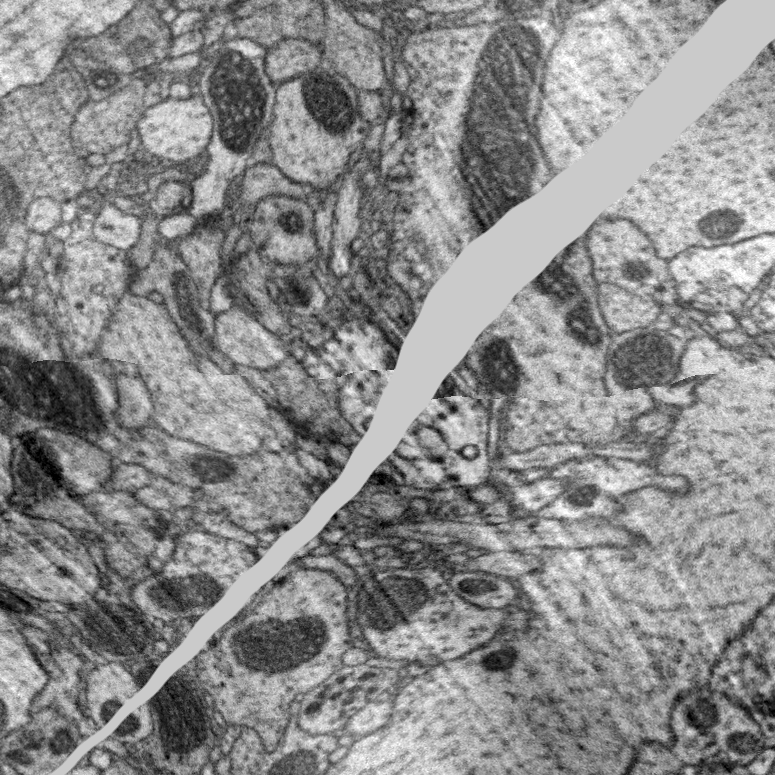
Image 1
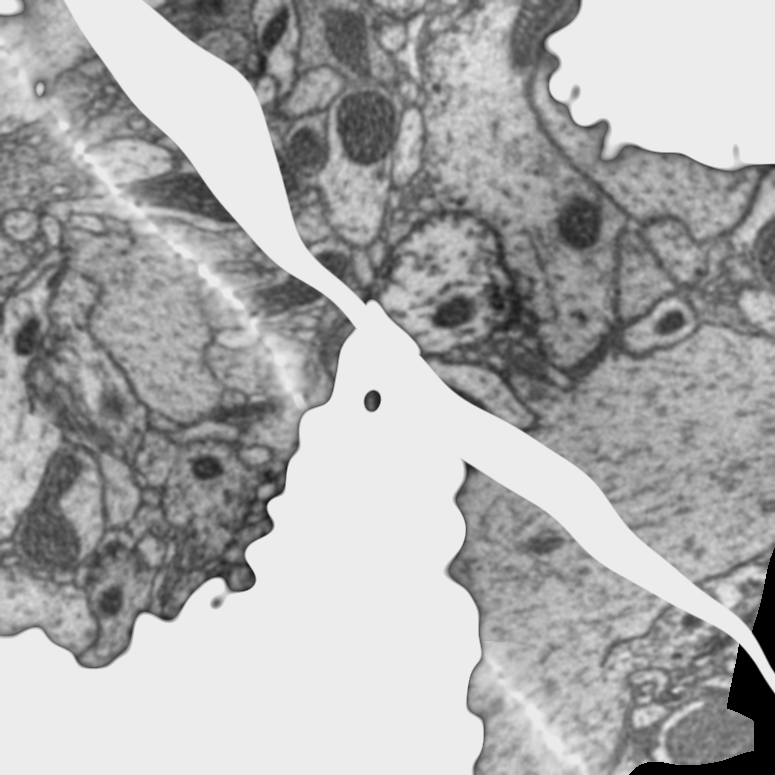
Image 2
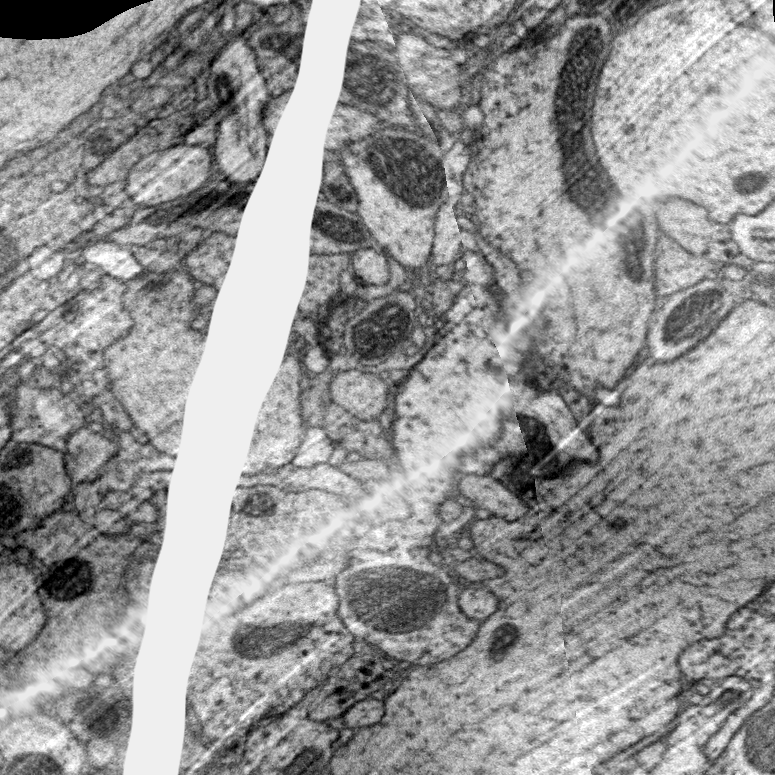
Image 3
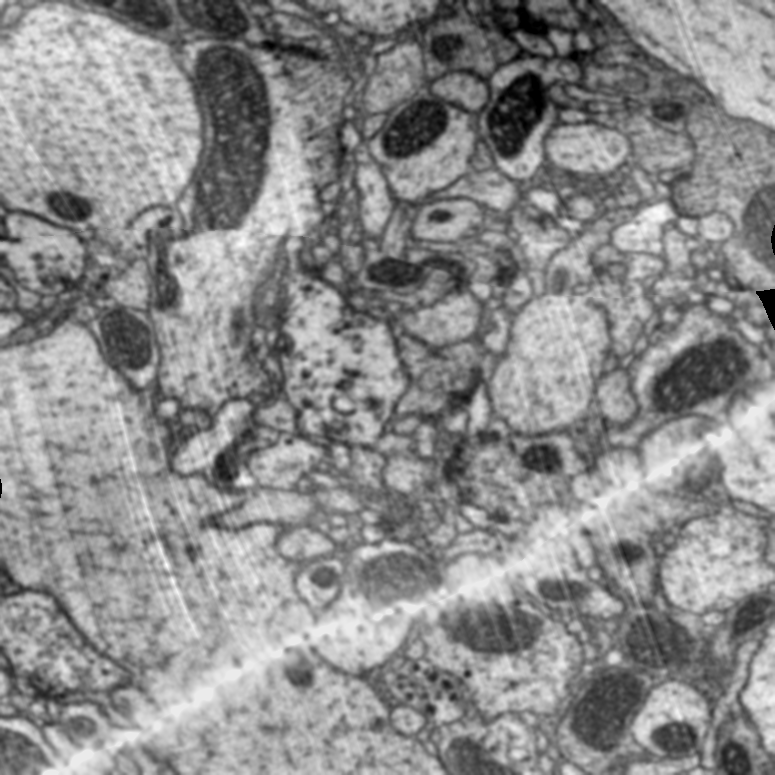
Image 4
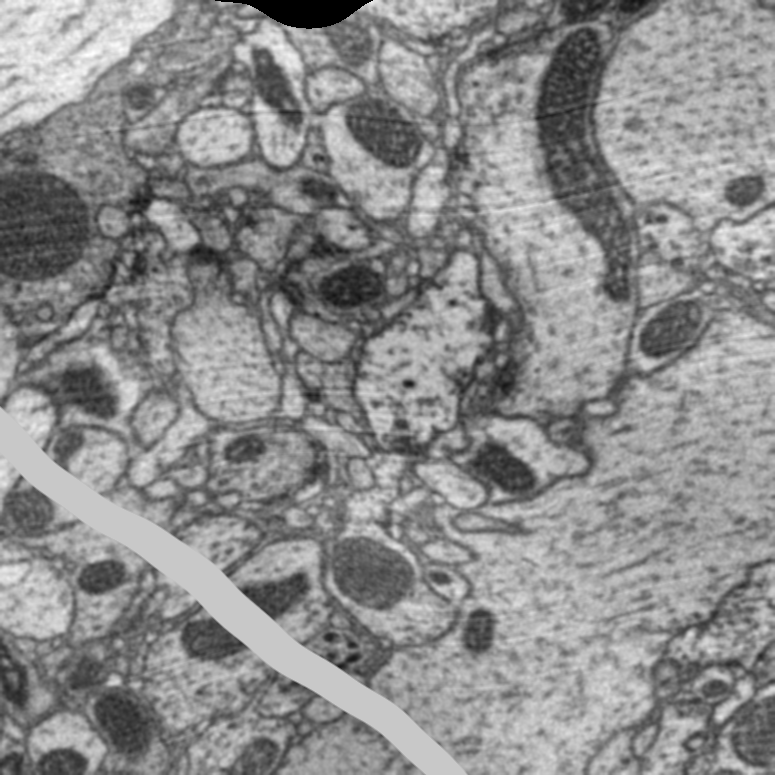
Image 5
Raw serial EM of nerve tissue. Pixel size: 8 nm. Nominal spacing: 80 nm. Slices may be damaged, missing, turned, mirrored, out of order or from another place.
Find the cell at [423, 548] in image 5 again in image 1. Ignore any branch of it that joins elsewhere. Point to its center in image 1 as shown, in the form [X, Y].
[508, 564]

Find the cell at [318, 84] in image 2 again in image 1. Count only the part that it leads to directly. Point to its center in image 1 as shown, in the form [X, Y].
[298, 56]

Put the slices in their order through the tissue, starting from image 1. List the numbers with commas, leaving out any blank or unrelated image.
1, 4, 5, 3, 2

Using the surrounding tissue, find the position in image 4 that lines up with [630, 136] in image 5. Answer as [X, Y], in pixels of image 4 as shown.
[171, 148]

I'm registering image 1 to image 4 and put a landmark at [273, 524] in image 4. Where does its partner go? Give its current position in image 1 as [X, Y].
[526, 546]

